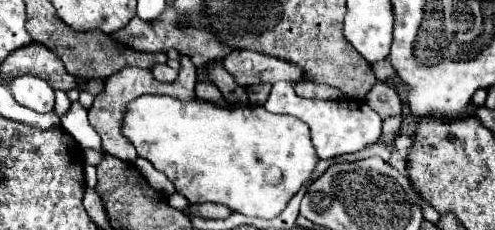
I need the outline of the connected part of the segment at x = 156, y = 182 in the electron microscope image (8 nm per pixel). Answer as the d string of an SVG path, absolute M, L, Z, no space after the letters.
M137 157L135 161L133 161L133 165L139 169L139 173L149 181L149 185L153 187L153 189L157 189L157 191L161 191L163 195L173 195L175 193L175 187L173 187L173 183L163 175L163 173L159 173L149 161L145 161L145 159L141 159L141 157Z

